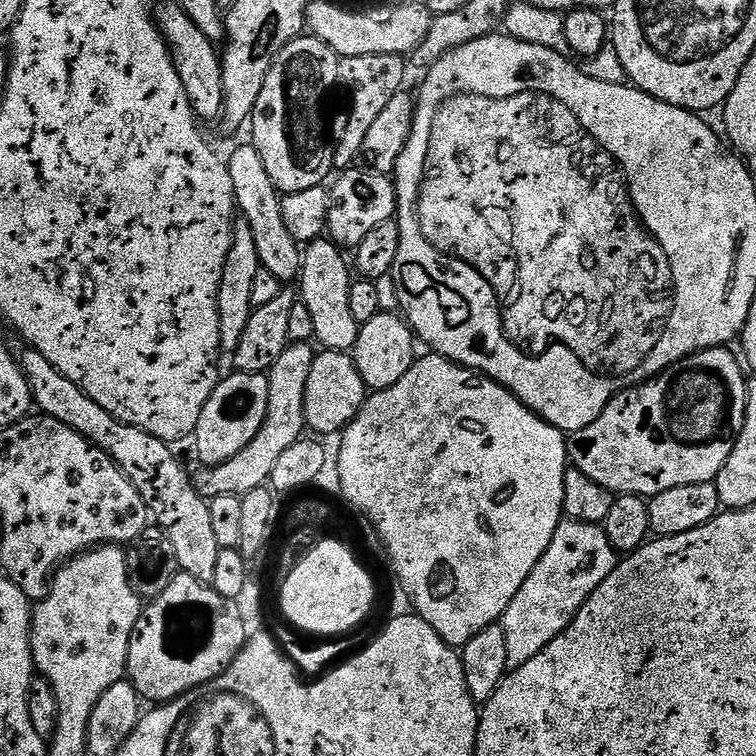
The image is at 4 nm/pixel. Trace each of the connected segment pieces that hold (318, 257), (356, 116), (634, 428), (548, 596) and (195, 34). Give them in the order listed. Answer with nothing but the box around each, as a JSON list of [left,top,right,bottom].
[[298,238,360,352],[332,54,406,170],[567,347,746,498],[502,518,618,669],[157,3,224,121]]

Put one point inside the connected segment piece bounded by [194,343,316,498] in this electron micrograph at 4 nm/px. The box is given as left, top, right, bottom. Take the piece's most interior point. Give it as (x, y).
(284, 424)

